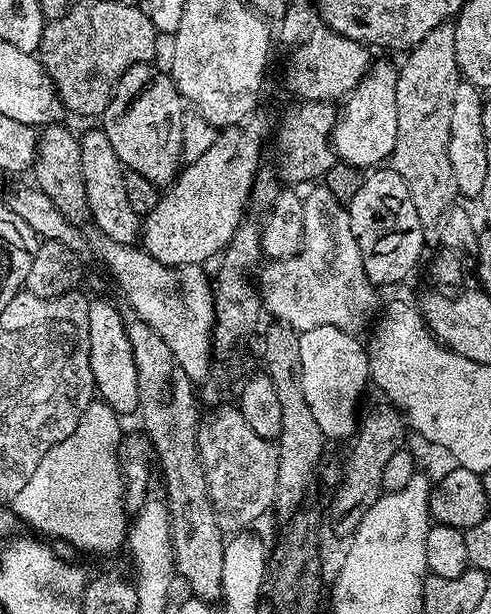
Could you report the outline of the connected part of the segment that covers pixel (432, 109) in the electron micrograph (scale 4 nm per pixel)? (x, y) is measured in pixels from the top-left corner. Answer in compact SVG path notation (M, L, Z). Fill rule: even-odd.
M446 23L435 27L435 31L431 31L431 35L427 35L427 39L423 39L414 49L408 50L406 59L402 65L399 65L399 76L397 79L397 90L395 91L395 107L397 108L397 138L395 139L395 147L393 148L393 156L391 158L391 168L398 173L403 179L403 183L407 183L407 191L411 191L411 203L415 203L415 215L419 215L419 223L425 228L426 242L433 243L438 240L438 226L440 226L444 215L448 209L453 208L458 200L457 184L455 183L455 175L451 175L451 155L447 155L447 143L451 135L451 111L455 104L455 87L459 87L459 83L463 79L460 69L457 68L457 60L455 59L455 31L453 25Z

